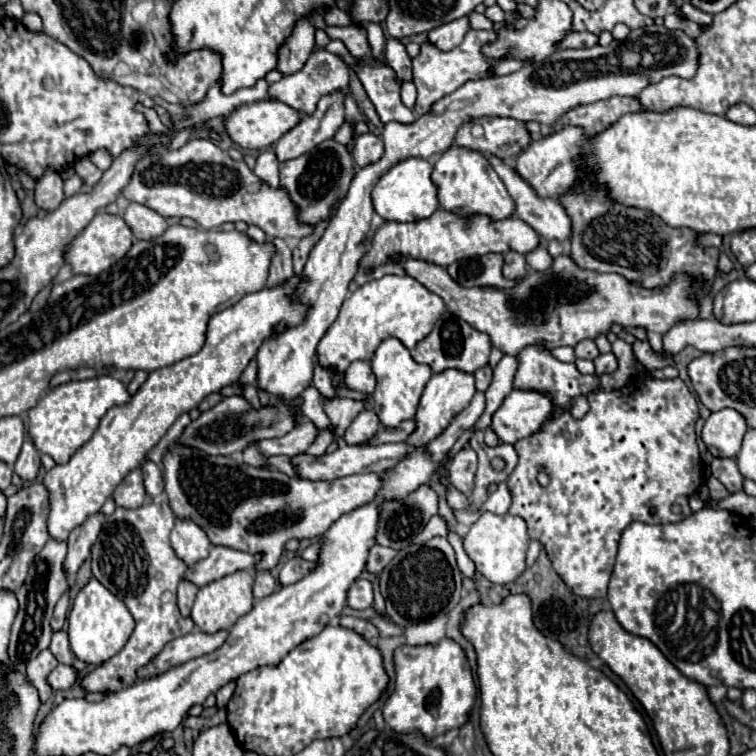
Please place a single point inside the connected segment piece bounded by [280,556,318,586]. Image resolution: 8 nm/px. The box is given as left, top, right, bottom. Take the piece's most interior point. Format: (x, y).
(297, 568)

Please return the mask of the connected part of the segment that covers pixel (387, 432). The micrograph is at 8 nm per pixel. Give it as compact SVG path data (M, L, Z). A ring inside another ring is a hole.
M406 420L398 428L384 428L378 432L368 444L382 444L382 442L406 442L408 436L416 430L416 420Z

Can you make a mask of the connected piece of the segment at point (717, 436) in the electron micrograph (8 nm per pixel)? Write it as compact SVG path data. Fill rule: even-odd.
M732 408L712 412L704 422L702 440L714 458L734 458L742 446L748 426L744 416Z

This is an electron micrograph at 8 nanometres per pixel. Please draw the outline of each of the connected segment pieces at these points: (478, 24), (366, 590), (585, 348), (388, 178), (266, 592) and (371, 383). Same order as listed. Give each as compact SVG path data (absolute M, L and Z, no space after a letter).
M472 12L470 14L470 26L474 30L492 30L494 28L494 22L490 18L486 18L484 14L478 14L478 12Z
M358 578L348 590L348 606L354 610L364 610L372 606L372 584L364 578Z
M582 340L580 344L576 344L574 350L576 350L578 358L588 358L588 360L594 360L600 354L596 344L594 344L594 340Z
M408 158L392 166L374 186L372 202L374 210L392 222L416 222L426 220L438 210L438 186L432 180L434 166L424 158Z
M258 572L254 578L254 596L270 596L276 590L276 582L270 572Z
M352 362L346 374L346 388L352 388L362 394L372 394L376 386L376 376L370 368L370 362Z

